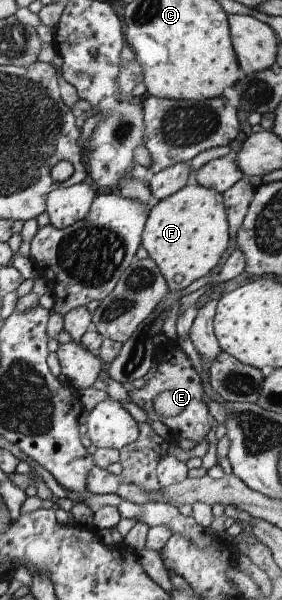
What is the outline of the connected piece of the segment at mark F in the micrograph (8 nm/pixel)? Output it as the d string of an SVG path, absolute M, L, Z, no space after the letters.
M192 181L150 209L141 244L163 274L169 293L174 293L186 289L218 265L228 247L228 238L223 194Z

